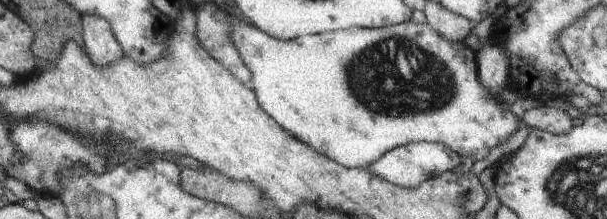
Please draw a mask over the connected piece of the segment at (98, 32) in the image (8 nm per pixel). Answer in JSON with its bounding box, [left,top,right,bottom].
[82,16,123,68]

